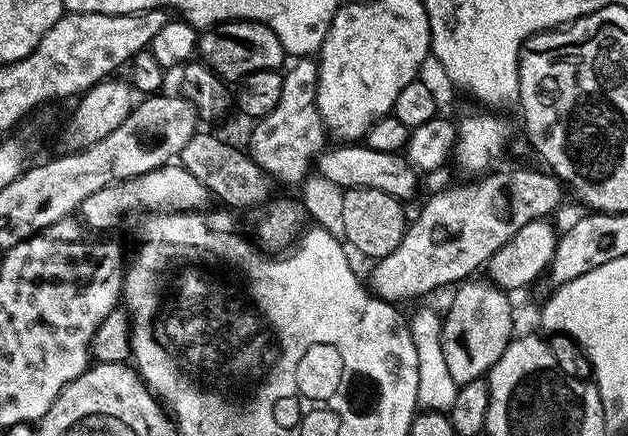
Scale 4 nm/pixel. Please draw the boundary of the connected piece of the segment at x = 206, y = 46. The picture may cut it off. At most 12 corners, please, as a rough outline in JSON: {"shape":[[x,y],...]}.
{"shape":[[227,20],[198,37],[197,55],[227,82],[288,60],[258,20]]}

